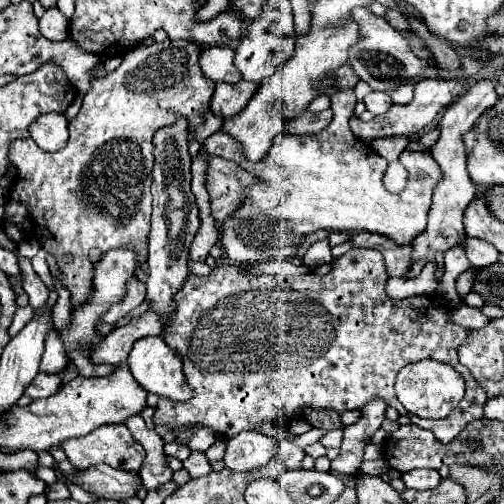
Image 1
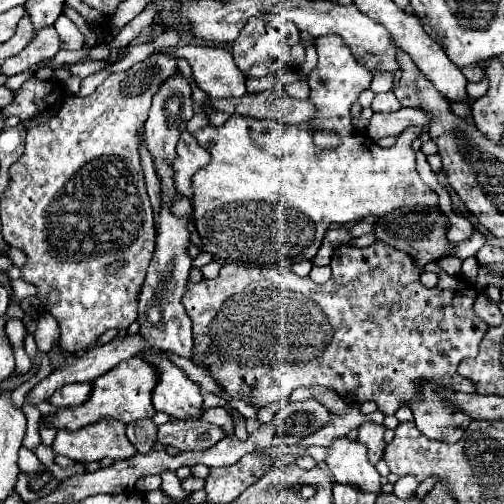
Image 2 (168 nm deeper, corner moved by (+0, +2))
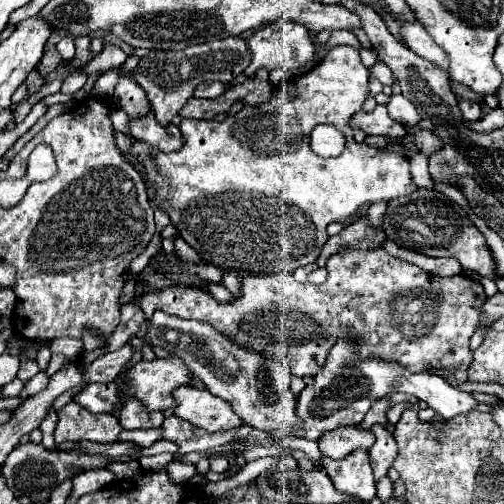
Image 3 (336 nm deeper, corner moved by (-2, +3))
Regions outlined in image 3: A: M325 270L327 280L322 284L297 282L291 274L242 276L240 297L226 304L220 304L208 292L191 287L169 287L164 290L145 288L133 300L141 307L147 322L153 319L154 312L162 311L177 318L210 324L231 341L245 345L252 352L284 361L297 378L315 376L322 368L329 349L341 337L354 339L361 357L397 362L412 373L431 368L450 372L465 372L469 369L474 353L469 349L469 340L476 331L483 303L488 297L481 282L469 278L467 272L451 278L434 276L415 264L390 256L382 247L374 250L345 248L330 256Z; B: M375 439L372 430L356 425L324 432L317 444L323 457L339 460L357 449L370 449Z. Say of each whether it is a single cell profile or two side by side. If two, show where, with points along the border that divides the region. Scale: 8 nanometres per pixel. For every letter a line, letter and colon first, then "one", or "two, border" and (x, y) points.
A: one
B: one

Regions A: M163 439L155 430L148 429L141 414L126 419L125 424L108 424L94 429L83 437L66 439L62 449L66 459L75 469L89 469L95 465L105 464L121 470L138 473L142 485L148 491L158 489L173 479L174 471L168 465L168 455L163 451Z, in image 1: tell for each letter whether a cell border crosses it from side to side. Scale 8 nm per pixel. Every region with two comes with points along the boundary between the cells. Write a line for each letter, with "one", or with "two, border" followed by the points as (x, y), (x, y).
A: two, border (123, 424), (142, 446), (145, 453), (138, 472)

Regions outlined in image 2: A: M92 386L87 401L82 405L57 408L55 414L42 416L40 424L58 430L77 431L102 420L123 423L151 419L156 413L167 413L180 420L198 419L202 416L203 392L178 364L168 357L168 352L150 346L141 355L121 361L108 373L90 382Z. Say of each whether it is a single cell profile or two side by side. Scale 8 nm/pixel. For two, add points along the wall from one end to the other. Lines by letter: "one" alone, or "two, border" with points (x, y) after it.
A: two, border (141, 355), (154, 369), (155, 383), (151, 390), (151, 403), (155, 411)

